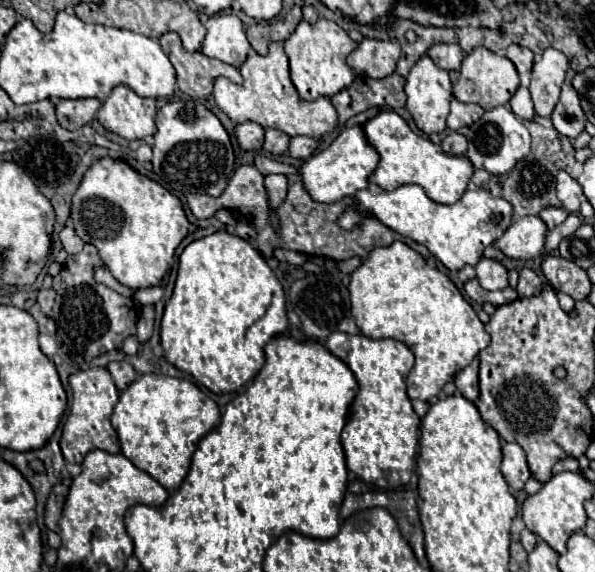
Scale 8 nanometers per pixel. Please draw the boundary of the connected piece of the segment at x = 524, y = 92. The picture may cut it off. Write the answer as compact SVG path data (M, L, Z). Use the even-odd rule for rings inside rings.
M520 86L520 88L516 90L516 94L514 94L512 100L510 100L510 110L512 110L520 120L532 120L532 116L534 116L534 106L532 106L532 98L530 98L528 88Z

